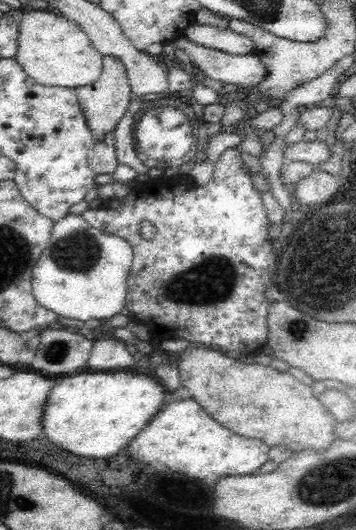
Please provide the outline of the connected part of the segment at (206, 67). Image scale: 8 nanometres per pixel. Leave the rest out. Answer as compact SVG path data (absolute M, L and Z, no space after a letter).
M185 37L173 40L175 49L182 47L205 78L245 90L255 90L266 79L265 64L251 55L227 55L216 49L197 45Z

